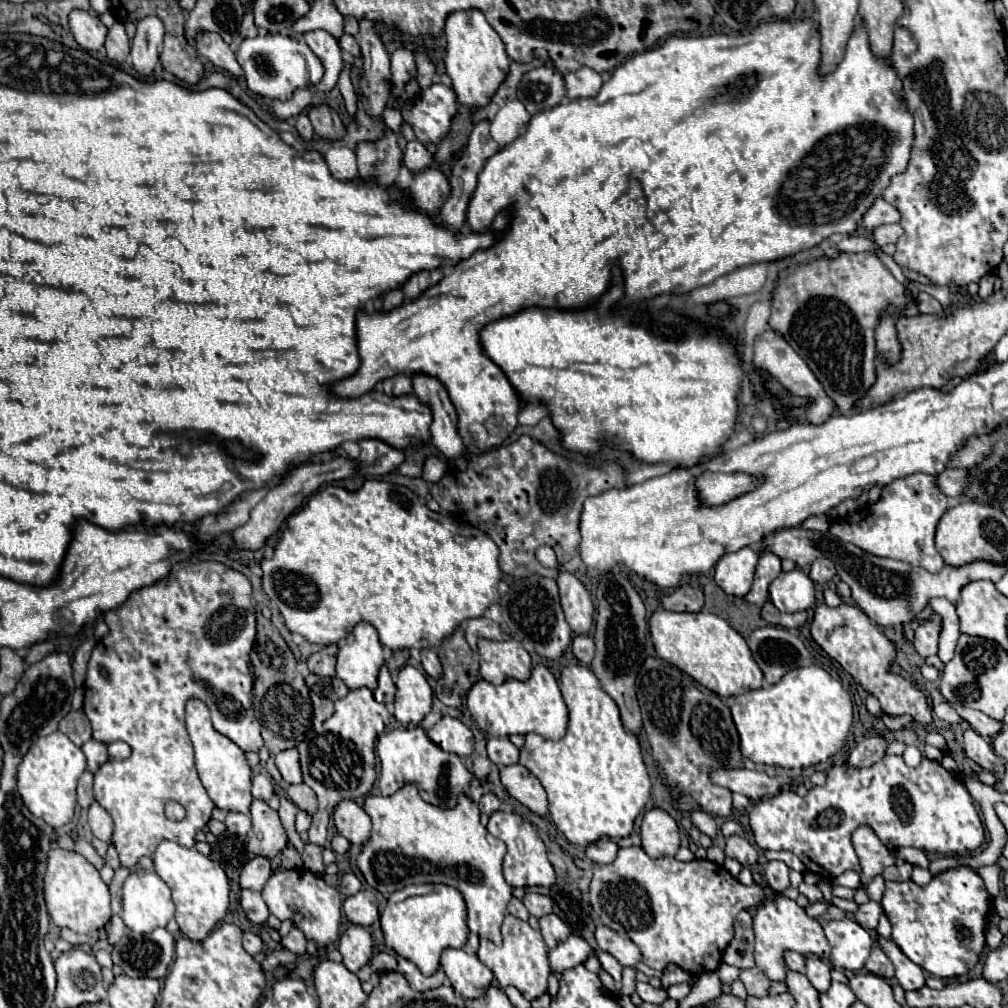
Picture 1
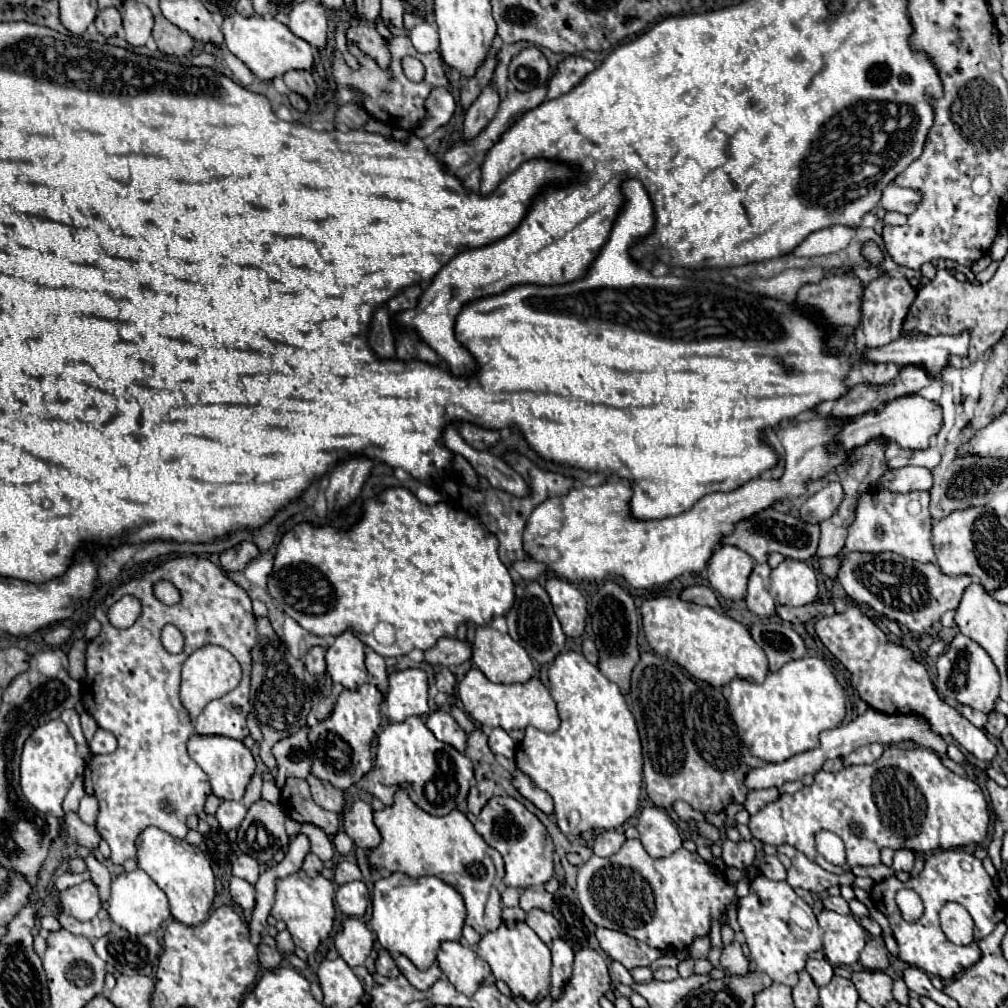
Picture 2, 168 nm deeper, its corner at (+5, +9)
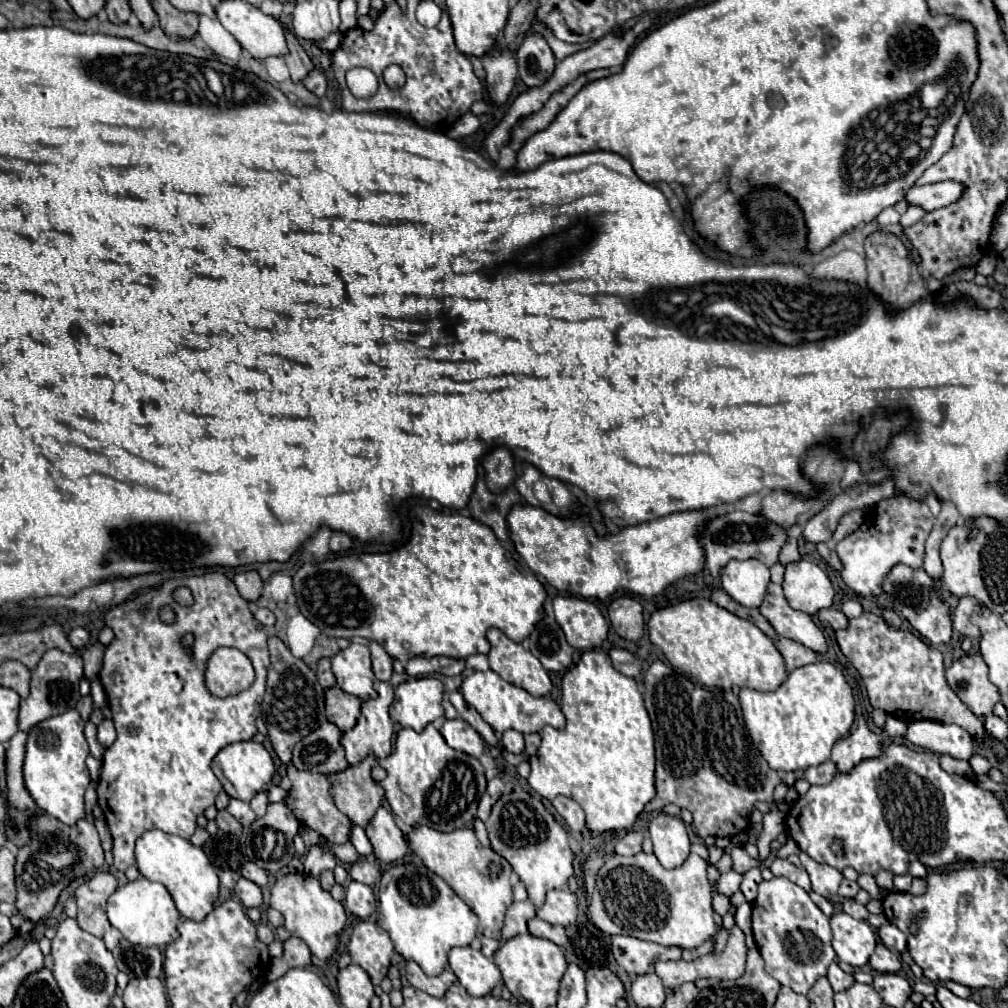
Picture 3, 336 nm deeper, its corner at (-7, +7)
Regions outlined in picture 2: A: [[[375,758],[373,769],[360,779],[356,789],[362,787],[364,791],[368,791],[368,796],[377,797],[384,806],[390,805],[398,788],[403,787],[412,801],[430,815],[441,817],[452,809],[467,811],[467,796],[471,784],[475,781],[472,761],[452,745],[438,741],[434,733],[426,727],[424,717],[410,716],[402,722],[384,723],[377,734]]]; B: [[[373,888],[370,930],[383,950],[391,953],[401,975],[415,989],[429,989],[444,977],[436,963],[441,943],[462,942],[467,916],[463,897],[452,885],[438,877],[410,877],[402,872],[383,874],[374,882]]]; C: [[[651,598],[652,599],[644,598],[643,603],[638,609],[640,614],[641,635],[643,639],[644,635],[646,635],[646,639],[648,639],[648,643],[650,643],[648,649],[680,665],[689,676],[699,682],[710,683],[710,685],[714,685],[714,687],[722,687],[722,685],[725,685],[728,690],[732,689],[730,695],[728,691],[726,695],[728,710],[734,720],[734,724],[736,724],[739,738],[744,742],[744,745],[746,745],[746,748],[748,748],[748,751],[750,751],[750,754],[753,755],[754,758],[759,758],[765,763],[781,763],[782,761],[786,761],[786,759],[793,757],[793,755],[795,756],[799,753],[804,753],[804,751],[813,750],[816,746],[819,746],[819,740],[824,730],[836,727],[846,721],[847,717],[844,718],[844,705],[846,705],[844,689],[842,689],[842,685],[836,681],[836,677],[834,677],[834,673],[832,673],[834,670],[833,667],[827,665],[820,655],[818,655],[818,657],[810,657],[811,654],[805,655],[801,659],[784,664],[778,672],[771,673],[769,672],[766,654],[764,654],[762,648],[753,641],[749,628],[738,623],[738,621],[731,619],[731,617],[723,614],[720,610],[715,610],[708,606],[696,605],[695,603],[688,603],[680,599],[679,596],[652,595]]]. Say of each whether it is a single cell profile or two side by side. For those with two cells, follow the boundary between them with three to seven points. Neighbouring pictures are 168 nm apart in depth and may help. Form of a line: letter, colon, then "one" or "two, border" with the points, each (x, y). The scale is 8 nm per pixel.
A: one
B: two, border (391, 954), (394, 951), (404, 954), (421, 969), (425, 969), (435, 963)
C: two, border (769, 672), (761, 682), (735, 677), (728, 684), (727, 688)

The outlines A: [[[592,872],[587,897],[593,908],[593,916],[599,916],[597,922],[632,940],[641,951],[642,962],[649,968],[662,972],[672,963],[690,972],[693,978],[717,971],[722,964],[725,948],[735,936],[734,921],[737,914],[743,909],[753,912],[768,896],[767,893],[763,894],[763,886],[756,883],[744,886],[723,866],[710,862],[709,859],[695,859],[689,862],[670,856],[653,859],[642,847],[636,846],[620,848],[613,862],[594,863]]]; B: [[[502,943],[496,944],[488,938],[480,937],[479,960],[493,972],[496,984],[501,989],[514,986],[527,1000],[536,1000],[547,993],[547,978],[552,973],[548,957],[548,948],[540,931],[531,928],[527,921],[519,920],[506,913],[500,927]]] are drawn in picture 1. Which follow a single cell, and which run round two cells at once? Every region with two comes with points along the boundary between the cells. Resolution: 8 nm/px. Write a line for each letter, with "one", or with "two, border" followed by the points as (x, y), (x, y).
A: one
B: one

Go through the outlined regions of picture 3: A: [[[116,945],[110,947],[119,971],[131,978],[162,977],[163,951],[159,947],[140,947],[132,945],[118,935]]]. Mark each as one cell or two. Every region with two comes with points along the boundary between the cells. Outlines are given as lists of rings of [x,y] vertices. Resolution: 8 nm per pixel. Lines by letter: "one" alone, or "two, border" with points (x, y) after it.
A: one

